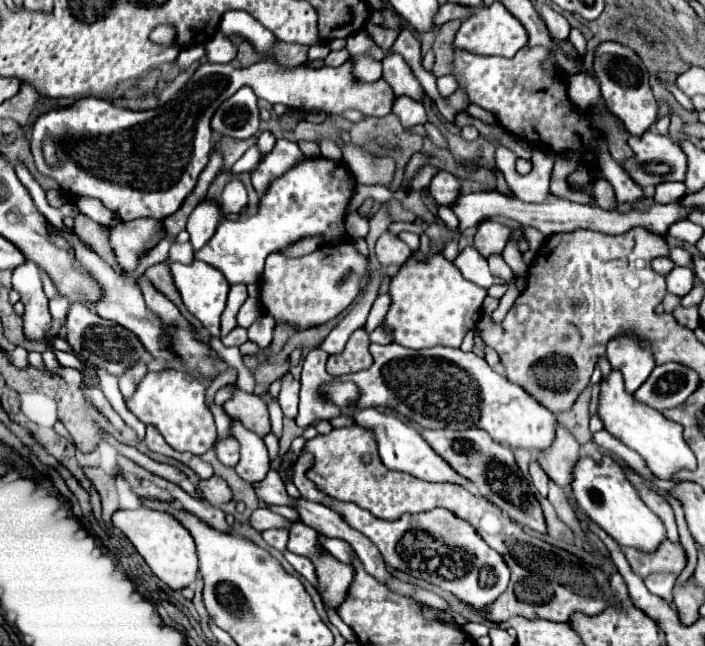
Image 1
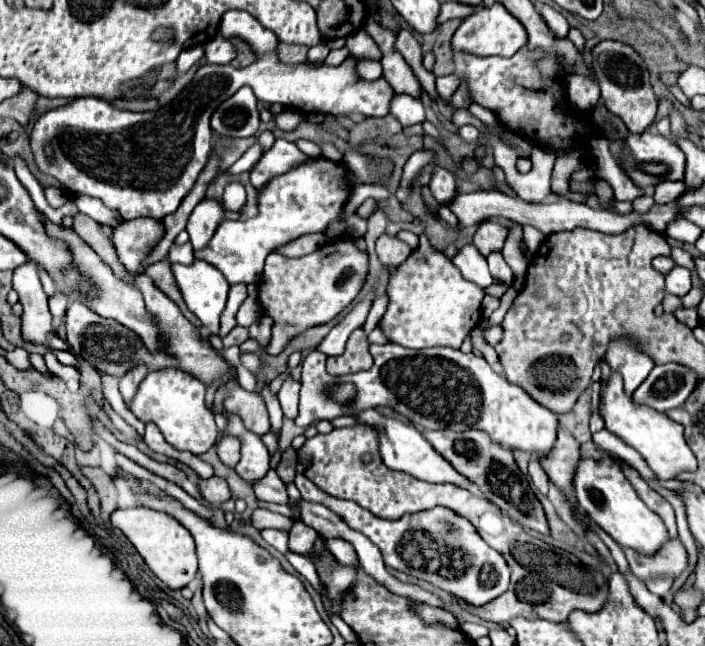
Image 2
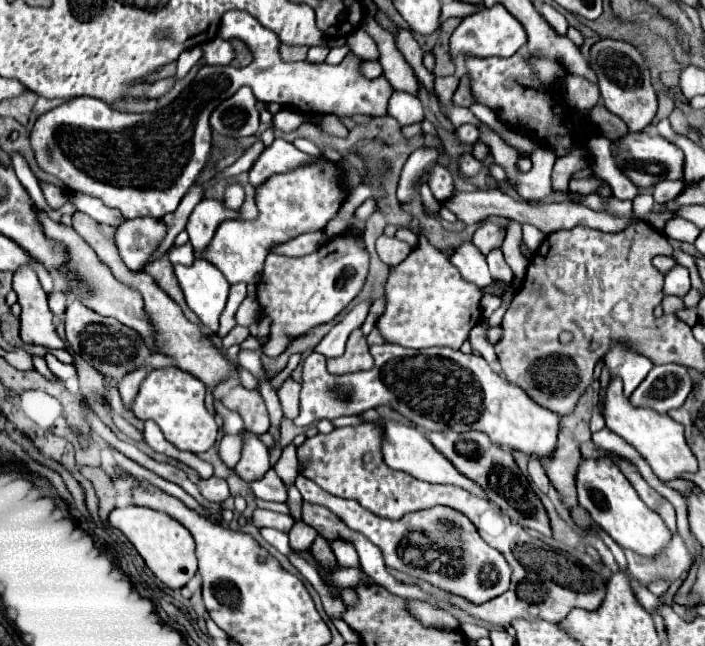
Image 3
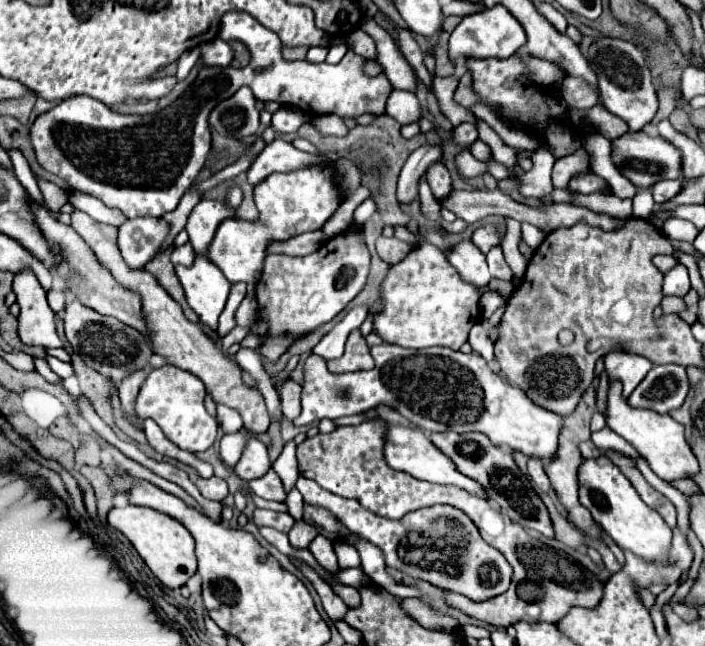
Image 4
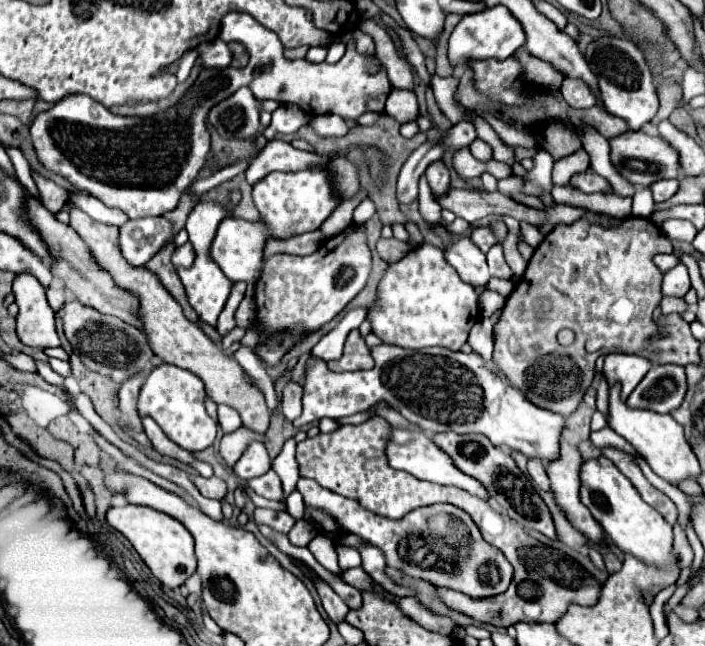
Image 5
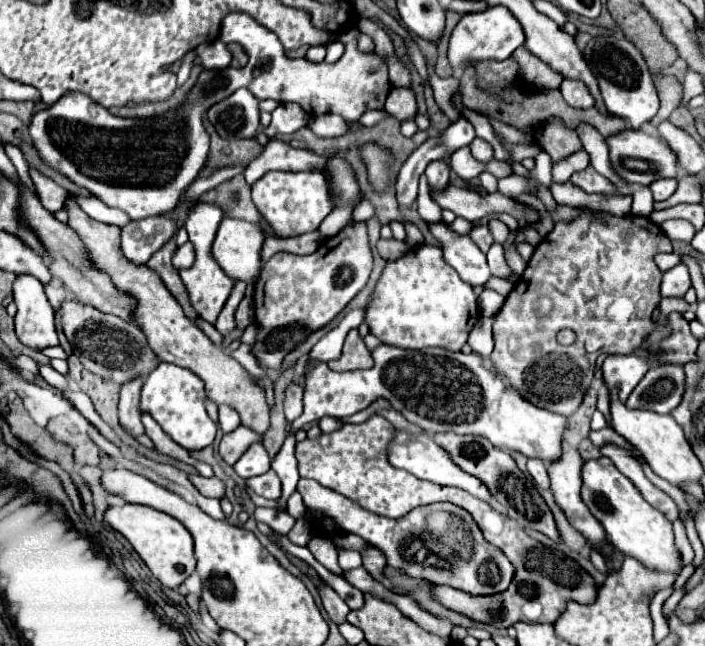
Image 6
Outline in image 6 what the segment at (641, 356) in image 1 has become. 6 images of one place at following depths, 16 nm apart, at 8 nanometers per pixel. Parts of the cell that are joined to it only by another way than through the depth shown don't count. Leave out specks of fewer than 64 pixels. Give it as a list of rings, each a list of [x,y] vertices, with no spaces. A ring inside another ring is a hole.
[[[608,356],[602,364],[602,378],[612,392],[616,388],[620,392],[620,400],[628,400],[630,392],[636,388],[636,384],[644,378],[644,374],[650,370],[650,364],[646,358],[640,356]]]

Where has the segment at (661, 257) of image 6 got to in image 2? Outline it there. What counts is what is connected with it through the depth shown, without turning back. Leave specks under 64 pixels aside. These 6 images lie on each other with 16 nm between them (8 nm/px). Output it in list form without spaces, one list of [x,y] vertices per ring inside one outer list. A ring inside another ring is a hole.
[[[658,256],[658,258],[654,258],[652,260],[652,266],[658,270],[658,272],[662,272],[662,274],[668,274],[672,268],[674,268],[674,260],[670,258],[670,256]]]

